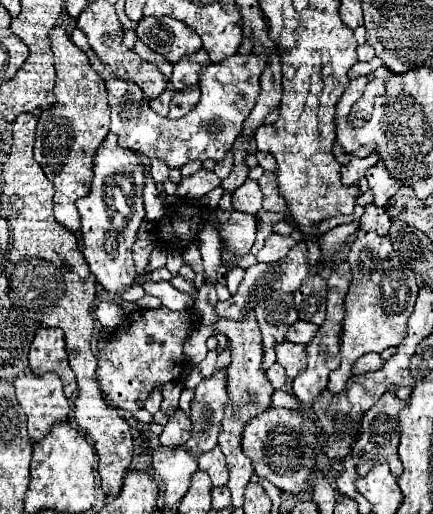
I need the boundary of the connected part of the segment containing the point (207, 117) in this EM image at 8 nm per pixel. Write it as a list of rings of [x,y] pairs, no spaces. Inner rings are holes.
[[[75,29],[71,35],[73,43],[87,53],[93,69],[103,77],[107,87],[107,99],[111,107],[111,131],[117,135],[119,145],[143,153],[147,157],[163,159],[169,167],[181,167],[193,159],[205,161],[221,161],[225,153],[231,149],[235,139],[239,137],[239,129],[245,121],[245,117],[255,107],[257,95],[259,95],[259,77],[263,69],[267,67],[267,55],[265,53],[249,53],[249,55],[231,55],[225,61],[219,63],[207,63],[201,67],[199,73],[199,87],[201,87],[201,99],[185,117],[181,119],[169,119],[157,115],[151,107],[143,91],[131,83],[115,77],[93,53],[91,45],[87,43],[87,37],[81,29]]]

